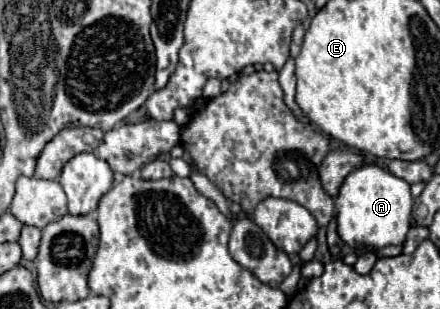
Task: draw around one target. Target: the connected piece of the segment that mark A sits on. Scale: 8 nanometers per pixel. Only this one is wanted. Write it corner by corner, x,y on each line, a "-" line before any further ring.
365,165
351,171
339,189
335,205
337,233
349,247
367,245
371,249
381,249
387,245
403,245
411,227
413,197
409,183
377,165

